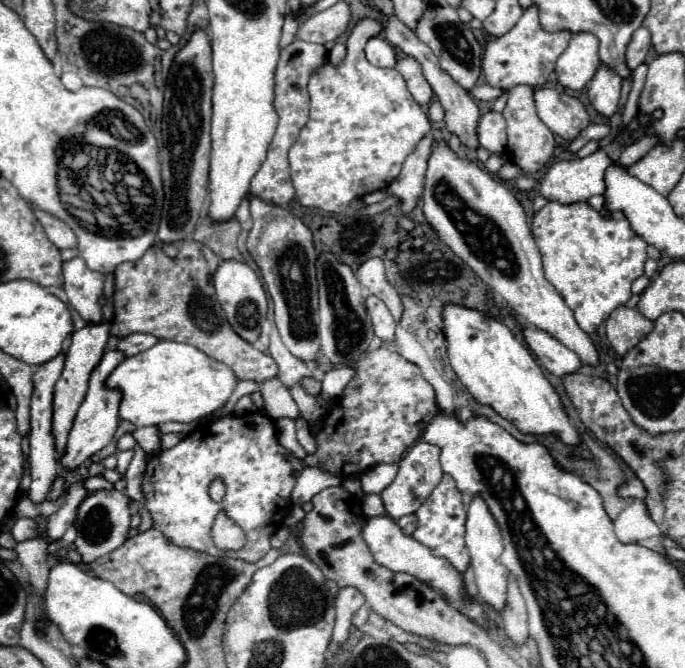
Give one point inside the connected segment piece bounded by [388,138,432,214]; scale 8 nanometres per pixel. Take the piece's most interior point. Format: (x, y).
(408, 186)

